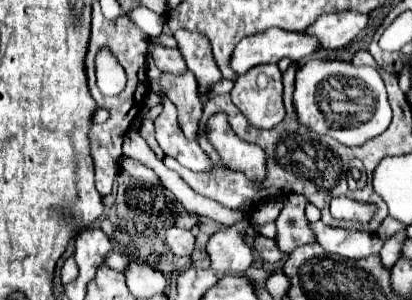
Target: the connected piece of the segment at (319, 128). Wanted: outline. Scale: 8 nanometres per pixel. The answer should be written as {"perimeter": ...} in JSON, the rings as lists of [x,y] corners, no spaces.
{"perimeter":[[[309,59],[295,77],[293,105],[299,123],[321,135],[331,135],[343,145],[357,147],[381,135],[391,123],[391,107],[381,75],[375,67],[353,65],[349,61]]]}

